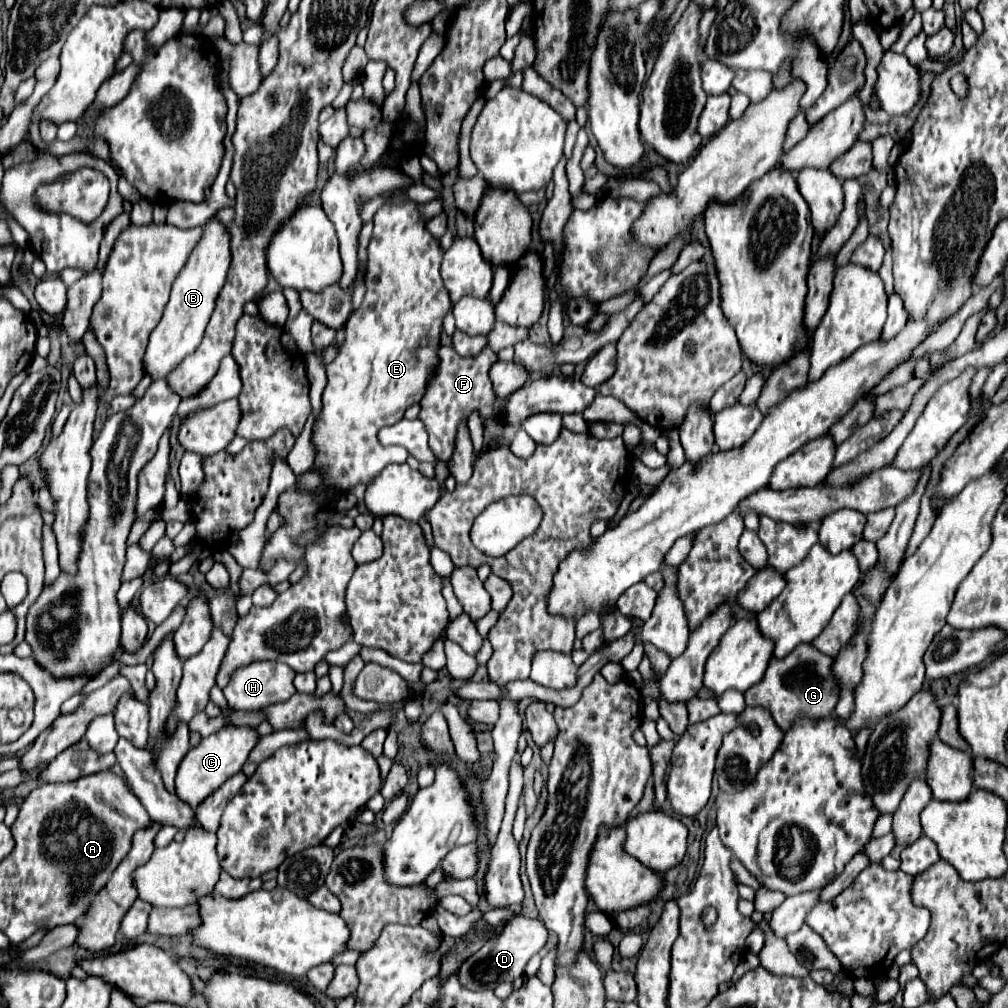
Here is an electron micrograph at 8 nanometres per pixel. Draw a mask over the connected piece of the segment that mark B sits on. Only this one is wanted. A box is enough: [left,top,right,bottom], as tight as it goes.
[145,215,231,379]

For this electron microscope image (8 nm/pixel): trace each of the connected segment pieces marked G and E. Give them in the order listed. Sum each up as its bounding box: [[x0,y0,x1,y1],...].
[[745,643,839,733],[313,203,451,491]]

